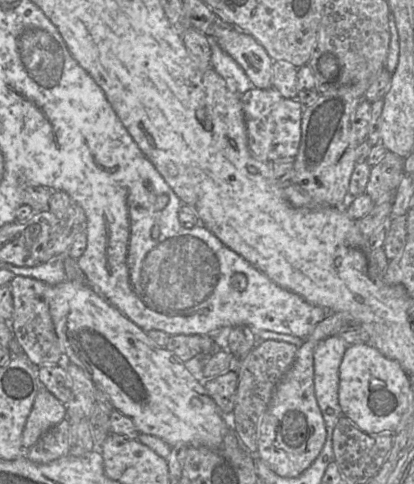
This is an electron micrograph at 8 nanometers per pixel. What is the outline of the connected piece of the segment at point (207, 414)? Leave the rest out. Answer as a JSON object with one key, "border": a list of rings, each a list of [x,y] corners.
{"border":[[[70,281],[53,286],[50,315],[65,356],[64,361],[79,366],[96,387],[110,398],[114,408],[131,418],[140,433],[156,436],[170,447],[188,444],[221,450],[225,436],[233,429],[228,426],[218,406],[208,395],[203,381],[197,380],[174,353],[155,345],[147,332],[90,286]]]}

